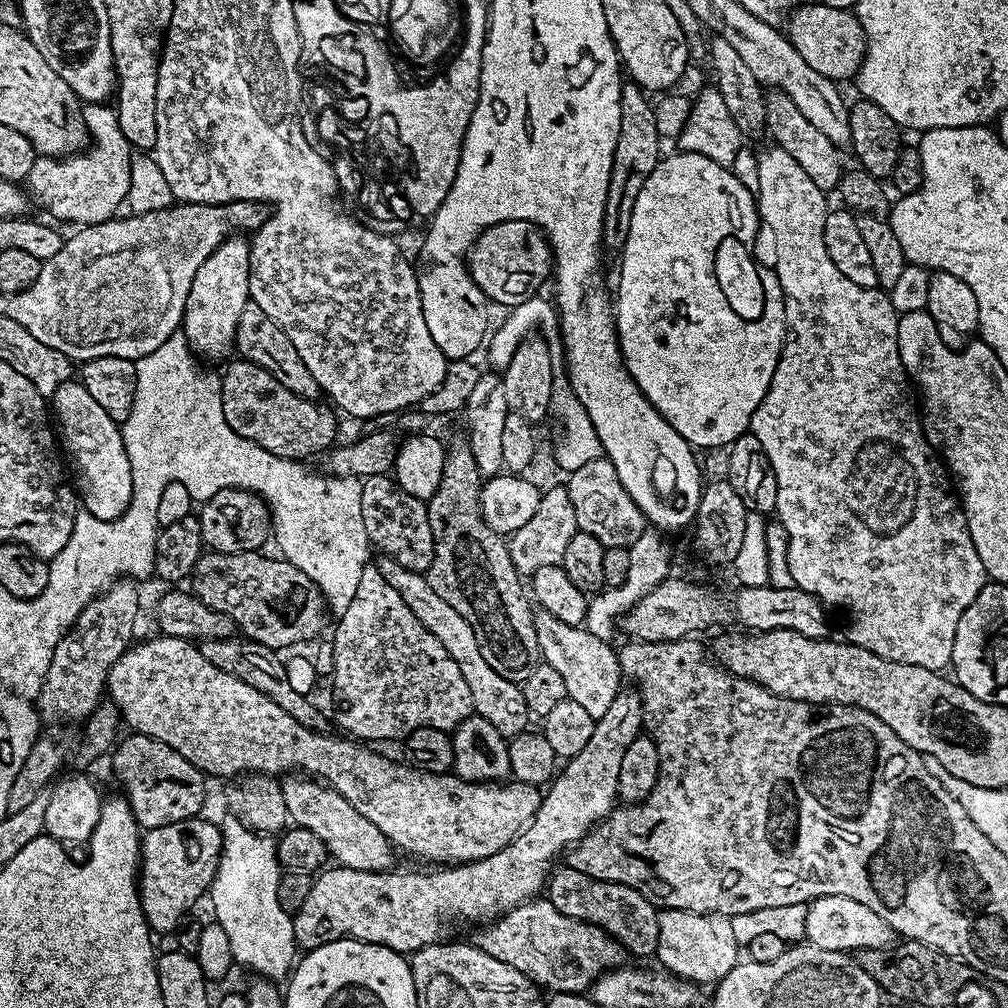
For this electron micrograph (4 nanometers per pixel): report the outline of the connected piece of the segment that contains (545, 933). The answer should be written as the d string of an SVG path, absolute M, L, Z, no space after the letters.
M547 898L527 900L473 932L470 942L475 948L498 958L498 962L506 962L506 966L514 966L533 984L548 987L549 993L583 993L605 972L621 967L626 960L626 954L618 954L622 944L617 937L609 936L596 924L562 914Z

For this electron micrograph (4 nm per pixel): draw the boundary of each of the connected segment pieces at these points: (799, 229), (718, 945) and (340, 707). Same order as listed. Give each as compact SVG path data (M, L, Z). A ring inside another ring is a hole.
M769 146L763 153L762 151L757 155L757 170L758 170L758 186L754 189L756 198L756 215L758 217L758 227L756 229L756 247L754 255L761 265L765 268L771 268L780 280L780 289L784 295L784 349L780 352L778 358L778 366L774 370L774 378L770 382L770 386L766 390L766 394L762 398L762 402L758 406L758 410L754 410L752 415L752 423L750 431L758 438L758 442L762 442L762 450L766 450L766 458L770 458L770 466L774 466L774 478L778 482L778 502L776 503L775 515L780 521L780 525L786 530L788 535L788 565L790 566L790 574L792 575L792 583L795 587L806 590L810 594L814 594L820 599L821 604L827 606L829 609L841 608L842 611L848 612L848 616L852 619L852 629L849 630L847 639L851 643L862 646L866 650L870 650L874 654L878 654L882 658L890 658L894 662L906 662L910 666L922 666L931 672L940 672L947 669L952 662L952 651L954 650L954 638L958 634L958 622L962 618L964 611L974 602L974 598L978 598L978 594L984 588L986 577L984 574L984 567L982 566L982 558L978 558L978 550L974 550L974 542L970 538L970 530L968 529L968 518L964 514L964 509L958 503L957 493L954 491L953 481L950 479L950 473L941 457L938 455L935 448L933 448L927 436L924 434L924 425L922 423L921 413L912 405L912 396L908 393L910 389L910 377L905 372L902 366L902 358L898 354L898 322L900 316L894 310L894 306L888 301L887 291L881 290L879 287L863 288L857 286L854 282L850 282L850 278L846 278L846 274L840 273L838 266L834 266L834 262L830 262L830 256L826 254L826 244L824 242L824 226L826 224L826 214L830 210L829 197L818 186L814 186L814 181L810 179L810 174L806 174L806 170L802 170L802 166L798 166L798 162L794 162L794 158L790 158L790 154L786 154L786 150L775 146Z
M665 908L659 913L660 929L656 939L655 959L660 959L665 969L671 975L680 979L695 982L697 985L711 985L724 979L724 975L738 963L738 945L734 938L734 926L731 919L721 916L718 912L691 912L690 910L678 910L677 908Z
M369 566L362 570L362 580L358 585L358 592L354 594L349 608L338 616L334 624L335 630L336 633L332 636L332 688L336 691L336 720L345 728L343 731L349 737L360 742L376 742L372 740L400 742L419 728L454 730L468 716L473 715L470 686L466 686L466 678L462 678L462 670L458 670L458 662L454 662L454 658L450 658L450 654L446 654L446 646L442 646L442 642L438 642L438 638L434 638L434 634L430 634L430 630L426 630L426 626L422 626L422 622L418 622L418 618L410 610L410 606L406 606L406 602L402 602L402 594L398 594L398 590L394 590L394 586L390 586L390 582L386 582L379 567Z

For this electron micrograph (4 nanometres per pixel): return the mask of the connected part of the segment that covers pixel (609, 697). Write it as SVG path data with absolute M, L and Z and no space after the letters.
M537 609L532 621L543 663L554 667L566 685L568 699L577 702L590 714L594 721L599 720L610 709L612 702L621 692L624 675L620 668L619 653L609 641L590 634L585 627L570 626L554 618L549 611Z

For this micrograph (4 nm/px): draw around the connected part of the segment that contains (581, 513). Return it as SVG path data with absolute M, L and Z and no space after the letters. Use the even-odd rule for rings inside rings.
M597 458L586 462L586 466L578 466L567 477L566 487L570 494L570 502L574 506L577 529L586 534L594 534L598 542L605 548L631 548L634 542L646 530L644 512L626 494L626 486L618 478L614 466L607 458Z

